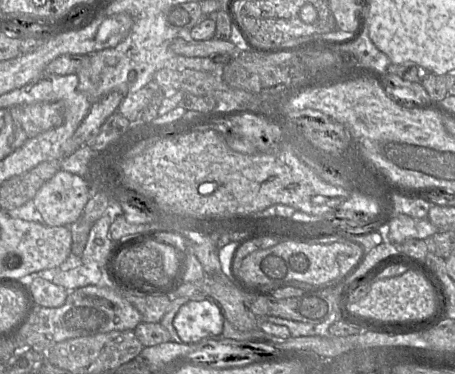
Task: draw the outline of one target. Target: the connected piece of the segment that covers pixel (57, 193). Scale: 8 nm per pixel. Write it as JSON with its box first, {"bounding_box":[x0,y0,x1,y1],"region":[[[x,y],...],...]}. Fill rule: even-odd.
{"bounding_box":[33,170,92,226],"region":[[[60,170],[39,189],[33,204],[45,225],[70,226],[82,216],[92,193],[84,178]]]}

